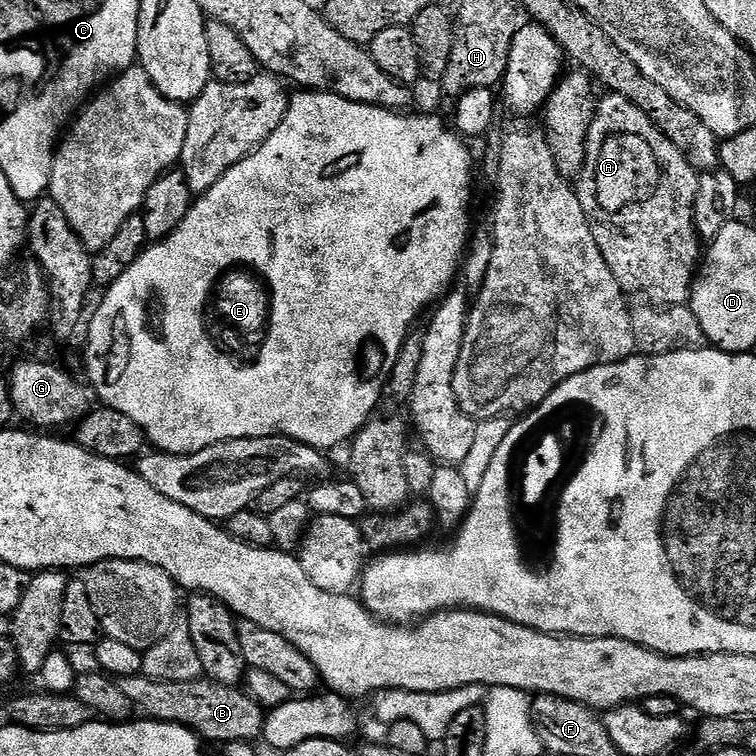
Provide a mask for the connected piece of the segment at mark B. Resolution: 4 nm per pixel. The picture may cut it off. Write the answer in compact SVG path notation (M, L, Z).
M143 674L139 676L126 676L119 681L122 694L132 704L133 709L140 708L145 717L149 720L161 720L167 724L181 724L187 731L195 734L201 741L213 740L216 746L229 744L235 740L247 740L256 742L261 739L261 732L264 726L265 709L261 708L258 702L251 700L247 692L236 686L217 684L215 680L201 678L190 682L158 682Z

